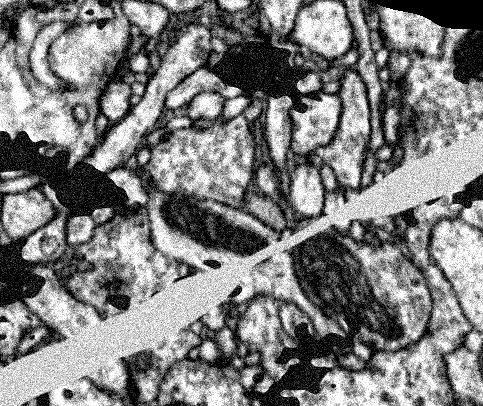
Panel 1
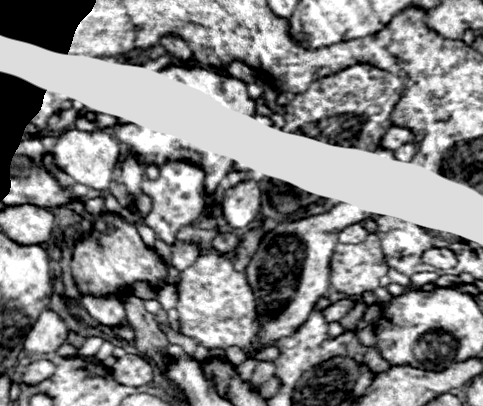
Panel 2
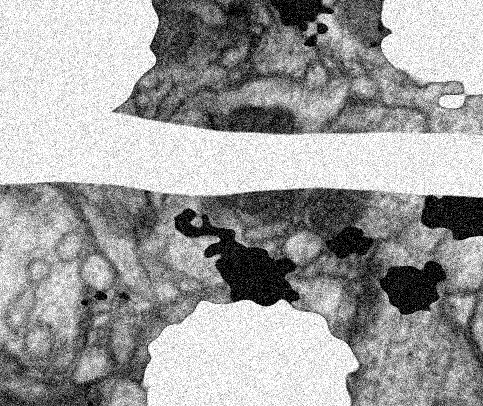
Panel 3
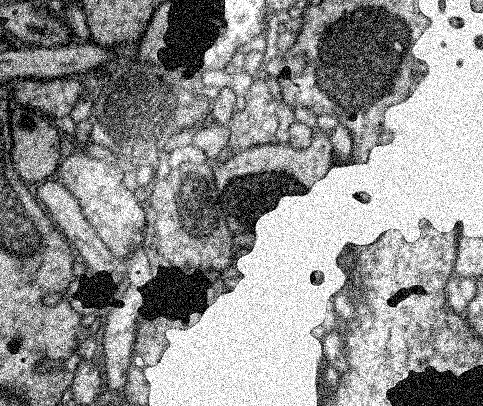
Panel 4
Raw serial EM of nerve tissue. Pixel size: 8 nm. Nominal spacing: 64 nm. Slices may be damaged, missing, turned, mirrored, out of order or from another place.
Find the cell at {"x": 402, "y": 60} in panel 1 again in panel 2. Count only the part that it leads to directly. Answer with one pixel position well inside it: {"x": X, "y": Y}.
{"x": 176, "y": 47}

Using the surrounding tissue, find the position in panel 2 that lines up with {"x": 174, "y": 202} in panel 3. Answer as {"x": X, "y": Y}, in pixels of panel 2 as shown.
{"x": 242, "y": 340}

